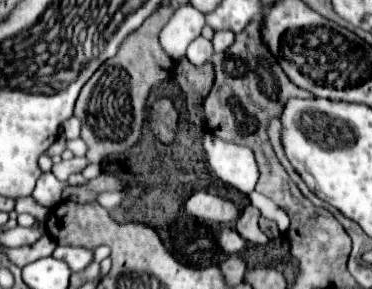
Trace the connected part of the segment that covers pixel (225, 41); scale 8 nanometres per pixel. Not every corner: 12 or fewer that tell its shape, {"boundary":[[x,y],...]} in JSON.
{"boundary":[[216,32],[214,50],[222,54],[234,44],[232,32]]}

